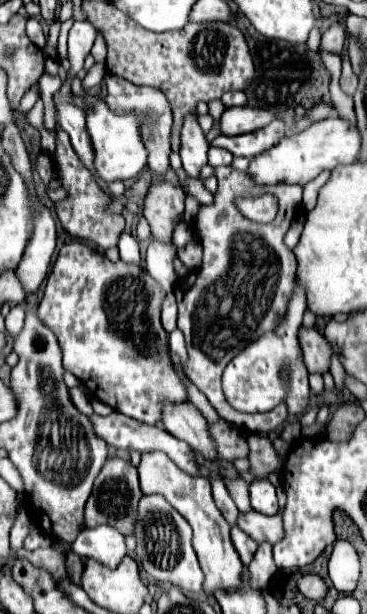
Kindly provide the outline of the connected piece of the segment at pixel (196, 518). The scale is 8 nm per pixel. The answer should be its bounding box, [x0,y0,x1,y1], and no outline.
[139,453,241,595]

